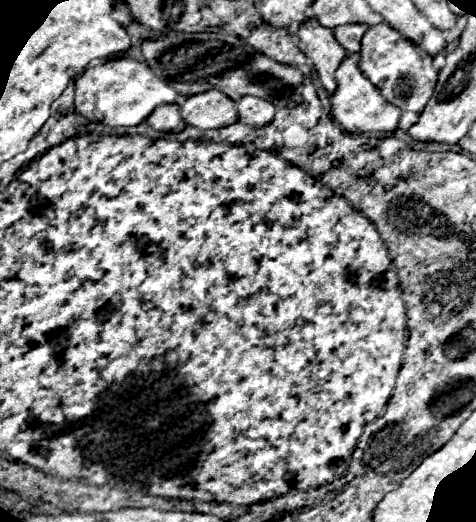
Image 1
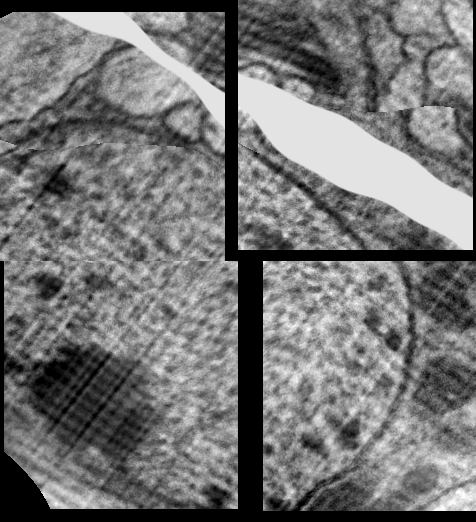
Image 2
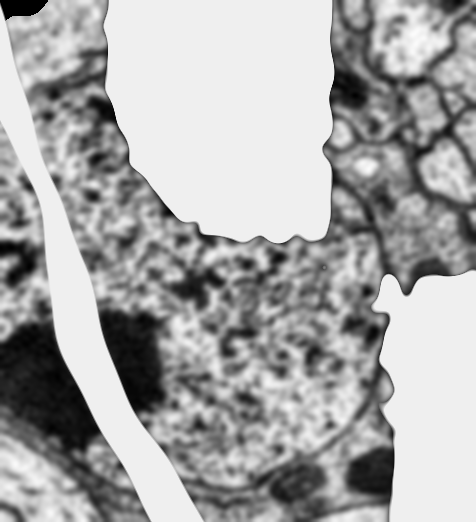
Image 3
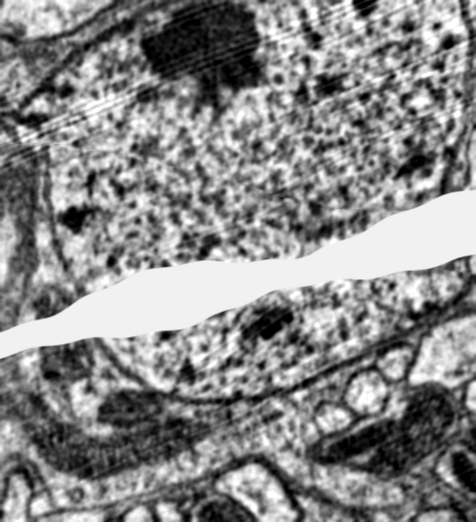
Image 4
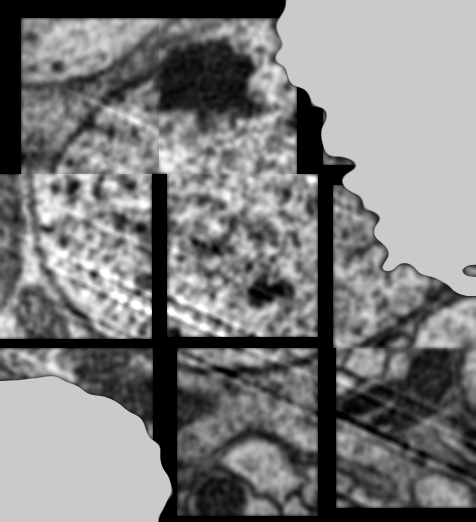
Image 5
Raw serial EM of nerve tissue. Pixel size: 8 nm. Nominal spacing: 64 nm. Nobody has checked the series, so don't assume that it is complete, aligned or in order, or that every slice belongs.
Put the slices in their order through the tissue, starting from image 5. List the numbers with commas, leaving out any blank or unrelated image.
5, 4, 2, 1, 3

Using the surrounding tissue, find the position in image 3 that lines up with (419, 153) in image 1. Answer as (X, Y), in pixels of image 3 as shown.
(472, 234)

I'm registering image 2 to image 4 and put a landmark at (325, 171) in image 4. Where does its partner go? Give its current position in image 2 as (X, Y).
(106, 260)

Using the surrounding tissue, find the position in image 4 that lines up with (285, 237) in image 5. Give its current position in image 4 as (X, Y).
(288, 233)

